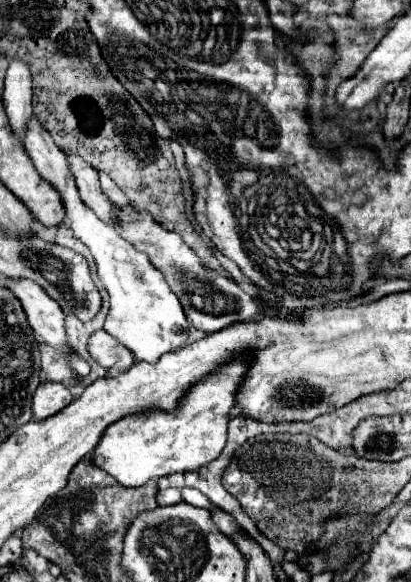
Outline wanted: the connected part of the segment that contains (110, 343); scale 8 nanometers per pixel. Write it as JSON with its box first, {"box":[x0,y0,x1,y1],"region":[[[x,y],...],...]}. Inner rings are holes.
{"box":[87,329,135,375],"region":[[[103,329],[91,335],[87,349],[97,363],[109,369],[111,375],[127,371],[135,363],[135,357],[129,353],[129,349],[125,349],[125,345],[121,345],[115,337],[105,333]]]}

